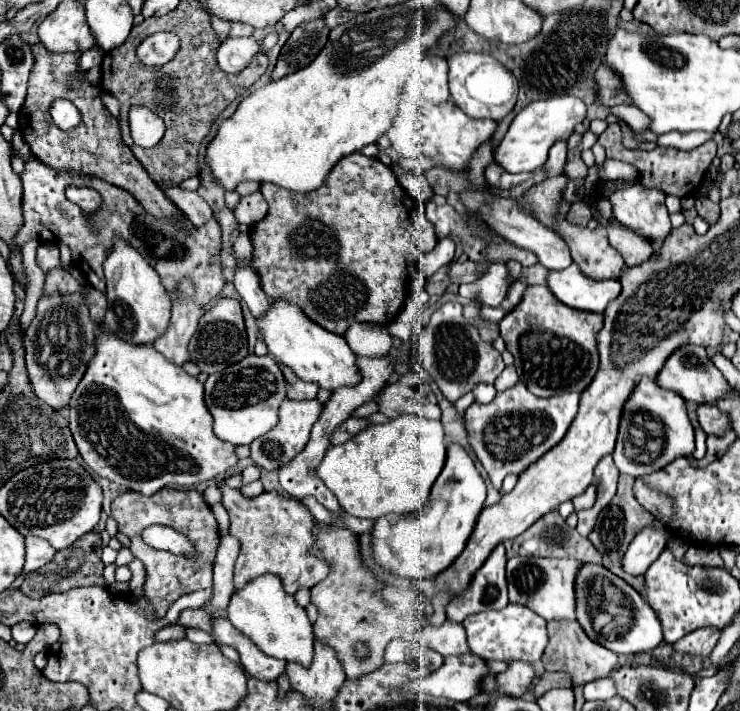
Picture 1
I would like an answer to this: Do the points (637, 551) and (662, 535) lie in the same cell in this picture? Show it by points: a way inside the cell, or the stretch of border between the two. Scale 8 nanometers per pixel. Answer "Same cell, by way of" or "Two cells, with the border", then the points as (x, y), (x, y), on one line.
Same cell, by way of (644, 545)

